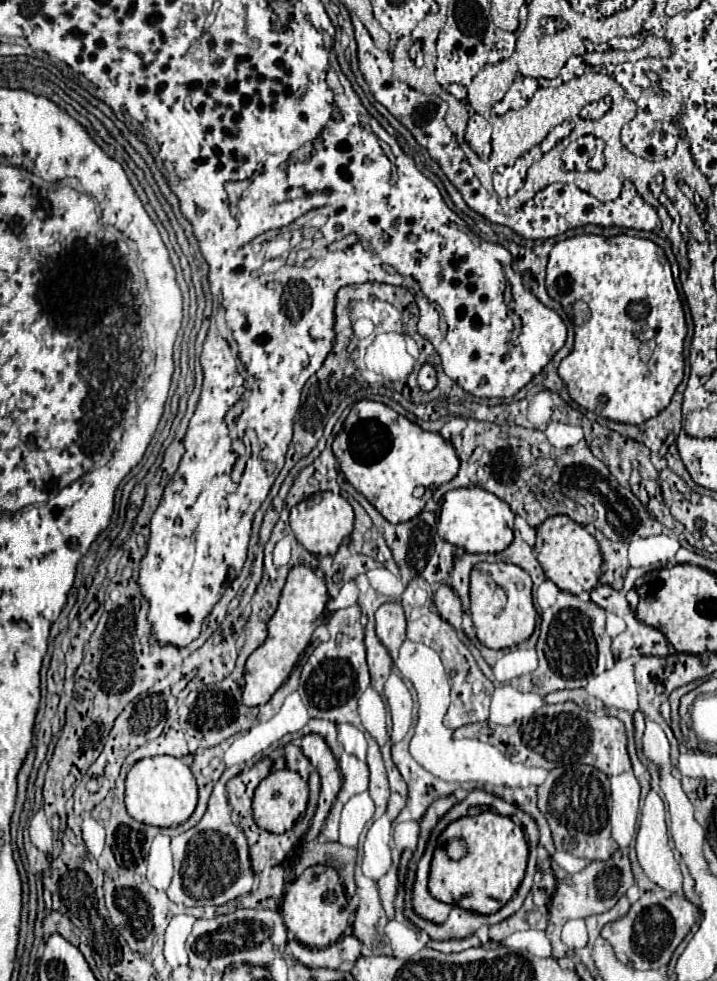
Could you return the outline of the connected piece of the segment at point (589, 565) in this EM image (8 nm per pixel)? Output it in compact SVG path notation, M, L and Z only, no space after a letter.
M565 515L547 517L537 527L537 543L533 549L547 579L551 579L561 591L579 595L583 591L591 591L597 587L599 575L601 575L601 563L603 563L599 545L595 537L583 525L575 523L573 519Z

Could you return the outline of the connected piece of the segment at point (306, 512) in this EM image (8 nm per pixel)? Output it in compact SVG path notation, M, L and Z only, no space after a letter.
M331 491L315 493L313 497L309 497L309 501L301 501L295 507L291 507L289 523L291 523L291 531L295 533L295 539L309 553L313 553L317 557L325 557L325 555L333 555L339 549L341 541L351 535L351 531L353 531L353 507L349 505L349 501L345 497L335 495Z

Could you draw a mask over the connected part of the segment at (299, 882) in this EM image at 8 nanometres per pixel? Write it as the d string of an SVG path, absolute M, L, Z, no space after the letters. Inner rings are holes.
M313 865L313 867L307 867L301 875L297 875L291 883L287 883L285 895L281 901L281 917L285 921L287 931L307 947L323 949L335 943L347 929L349 917L351 917L343 881L337 869L329 865Z

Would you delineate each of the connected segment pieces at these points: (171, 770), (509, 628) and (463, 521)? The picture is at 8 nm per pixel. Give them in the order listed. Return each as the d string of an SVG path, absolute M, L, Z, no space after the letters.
M157 755L137 761L125 779L125 805L133 819L155 827L177 827L197 805L197 783L191 769L177 757Z
M481 561L471 569L469 581L471 619L477 639L491 649L505 649L525 641L535 629L535 607L531 599L531 577L513 563Z
M461 487L443 495L437 533L467 553L499 553L513 541L513 513L505 501L483 487Z

